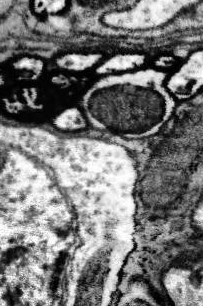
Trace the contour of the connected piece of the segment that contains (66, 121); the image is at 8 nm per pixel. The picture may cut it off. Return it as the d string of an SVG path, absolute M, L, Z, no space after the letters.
M67 106L67 108L59 110L50 121L61 132L77 132L77 130L85 130L89 126L77 106Z

